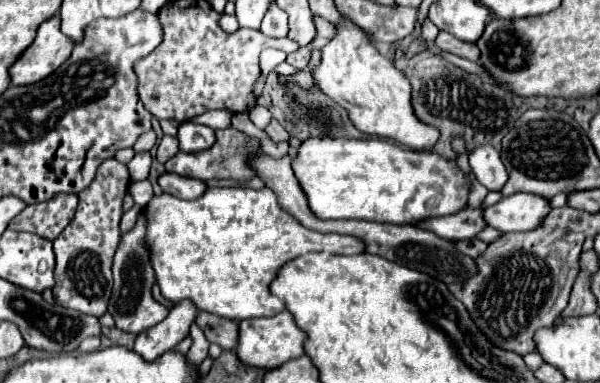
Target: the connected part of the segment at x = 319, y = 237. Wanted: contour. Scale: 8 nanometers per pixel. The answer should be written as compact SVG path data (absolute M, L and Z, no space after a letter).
M211 187L203 197L195 201L183 201L173 195L153 197L147 205L147 243L151 249L151 261L157 275L161 295L173 303L191 299L197 309L209 311L233 321L251 317L273 317L285 311L285 303L271 295L269 285L277 277L279 269L299 255L313 251L329 251L339 255L355 255L365 251L361 239L337 233L317 233L293 219L279 203L273 191L251 187Z

